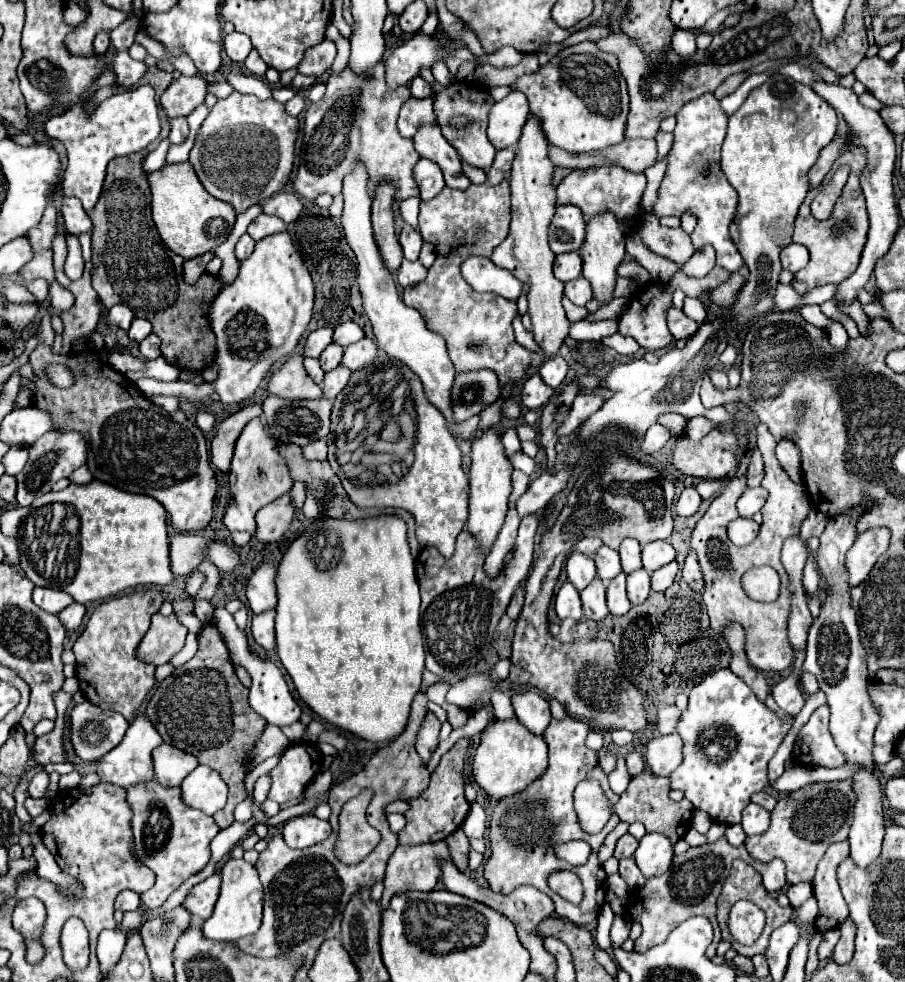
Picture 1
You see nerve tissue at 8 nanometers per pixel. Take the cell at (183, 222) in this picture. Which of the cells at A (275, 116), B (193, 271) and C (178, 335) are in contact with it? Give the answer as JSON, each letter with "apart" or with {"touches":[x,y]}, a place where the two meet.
{"A":{"touches":[208,191]},"B":{"touches":[199,255]},"C":{"touches":[155,224]}}

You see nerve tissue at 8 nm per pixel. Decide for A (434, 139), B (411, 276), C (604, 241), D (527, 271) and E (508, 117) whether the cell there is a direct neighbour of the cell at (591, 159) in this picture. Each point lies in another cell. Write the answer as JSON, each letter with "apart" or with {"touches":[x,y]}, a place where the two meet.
{"A":"apart","B":"apart","C":"apart","D":{"touches":[549,157]},"E":"apart"}

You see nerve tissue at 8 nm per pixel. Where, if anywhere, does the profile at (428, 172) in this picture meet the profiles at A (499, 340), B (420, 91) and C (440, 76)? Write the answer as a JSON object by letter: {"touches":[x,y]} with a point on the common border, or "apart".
{"A":{"touches":[435,196]},"B":"apart","C":"apart"}

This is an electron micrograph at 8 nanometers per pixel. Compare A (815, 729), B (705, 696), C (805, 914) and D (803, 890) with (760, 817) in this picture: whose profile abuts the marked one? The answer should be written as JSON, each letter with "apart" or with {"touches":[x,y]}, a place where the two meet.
{"A":"apart","B":{"touches":[741,812]},"C":"apart","D":"apart"}

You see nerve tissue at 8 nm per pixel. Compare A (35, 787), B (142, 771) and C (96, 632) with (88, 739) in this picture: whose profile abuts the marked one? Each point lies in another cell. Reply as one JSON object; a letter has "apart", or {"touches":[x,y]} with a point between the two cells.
{"A":"apart","B":{"touches":[117,744]},"C":{"touches":[109,710]}}

